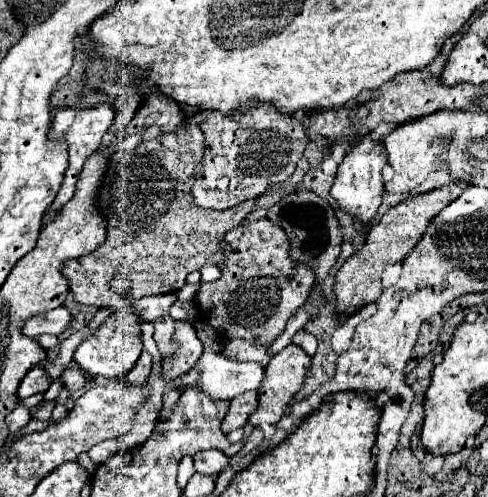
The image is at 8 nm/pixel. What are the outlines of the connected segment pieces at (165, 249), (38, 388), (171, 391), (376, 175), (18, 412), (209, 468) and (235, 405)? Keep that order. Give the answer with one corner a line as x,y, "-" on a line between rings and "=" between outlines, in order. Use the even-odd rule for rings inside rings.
188,126
180,132
162,134
154,140
138,144
132,152
120,154
116,152
106,168
102,188
98,190
98,210
106,220
106,242
98,246
92,254
80,256
76,260
68,260
62,266
62,276
70,284
70,292
74,300
88,306
108,308
108,282
116,274
126,274
132,282
128,298
136,300
142,296
154,296
164,292
180,290
186,282
186,276
194,270
200,270
206,264
222,266
224,254
220,242
224,234
236,226
240,226
248,214
254,210
256,200
240,202
228,210
204,210
194,204
190,194
190,186
198,176
198,160
204,154
204,134
198,126
=
36,366
36,368
28,370
28,374
22,378
20,388
18,388
18,398
28,398
38,392
46,392
48,386
50,386
48,374
44,372
44,368
=
166,386
166,392
164,392
164,406
162,406
162,410
160,410
158,420
166,420
166,418
172,414
172,410
174,410
178,398
180,398
180,390
176,390
174,386
=
364,138
364,142
352,146
352,150
344,156
342,164
338,166
336,180
332,184
330,194
334,196
334,200
344,212
356,216
362,224
370,224
370,220
374,220
374,216
378,214
378,208
382,204
382,194
384,194
382,168
386,164
388,164
386,148
380,142
=
18,404
14,408
14,412
10,412
6,416
6,424
8,424
8,430
10,434
16,434
20,428
24,428
26,424
30,422
30,408
26,408
24,404
=
202,450
194,454
194,468
198,474
218,476
228,464
228,456
218,450
=
246,392
246,394
240,394
236,396
234,400
230,400
230,408
228,408
228,414
222,422
222,432
228,434
240,426
246,424
248,416
258,408
258,392

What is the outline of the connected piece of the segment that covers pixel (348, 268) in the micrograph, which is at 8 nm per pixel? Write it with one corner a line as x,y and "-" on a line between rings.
452,182
444,188
436,188
430,192
424,192
412,200
404,200
398,206
390,208
376,226
370,228
366,236
366,244
360,252
352,254
344,266
336,272
334,282
334,294
336,294
336,312
338,314
354,314
366,304
372,304
380,298
382,286
380,278
386,266
396,264
398,260
404,260
410,250
420,242
422,234
426,232
432,216
436,216
444,206
448,206
452,200
456,200
466,188
466,182

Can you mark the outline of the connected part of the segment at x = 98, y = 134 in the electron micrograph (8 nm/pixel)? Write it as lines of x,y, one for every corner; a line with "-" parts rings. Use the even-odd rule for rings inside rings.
98,104
94,108
88,108
88,110
72,110
72,108
64,108
64,110
58,110
54,114
54,120
52,120
52,128
50,128
50,138
54,140
62,140
68,144
68,170
64,172
64,180
62,180
62,186
60,186
60,192
56,196
56,200
52,202
50,206
50,212
48,216
54,216
62,210
62,206
74,196
74,190
76,190
76,182
80,178
80,172
82,172
82,166
86,162
86,158
90,158
102,144
102,138
106,134
106,130
110,128
114,120
114,110
110,104

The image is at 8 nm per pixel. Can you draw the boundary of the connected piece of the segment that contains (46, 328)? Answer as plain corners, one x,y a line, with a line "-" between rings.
58,306
50,312
42,312
36,316
30,316
24,326
22,326
22,334
34,338
40,334
60,334
68,328
72,316
64,306

